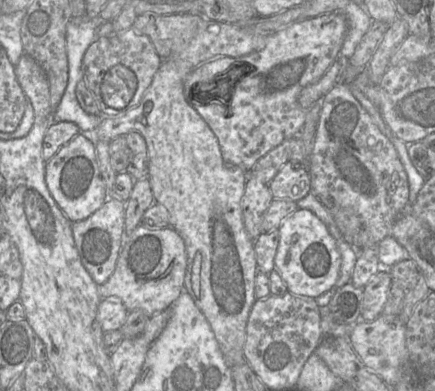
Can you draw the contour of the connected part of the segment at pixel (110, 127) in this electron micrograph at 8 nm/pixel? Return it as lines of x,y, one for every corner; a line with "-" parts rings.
164,59
139,104
120,116
103,118
92,133
95,140
110,142
131,131
139,132
146,141
148,179
154,202
163,205
170,216
170,227
183,238
187,251
184,289
206,317
220,350
231,368
246,361
244,345
250,311
256,301
255,278
258,271
254,240
247,233
241,209
247,172
228,167
222,158
218,139
202,117
187,102
184,79
195,67
179,59

